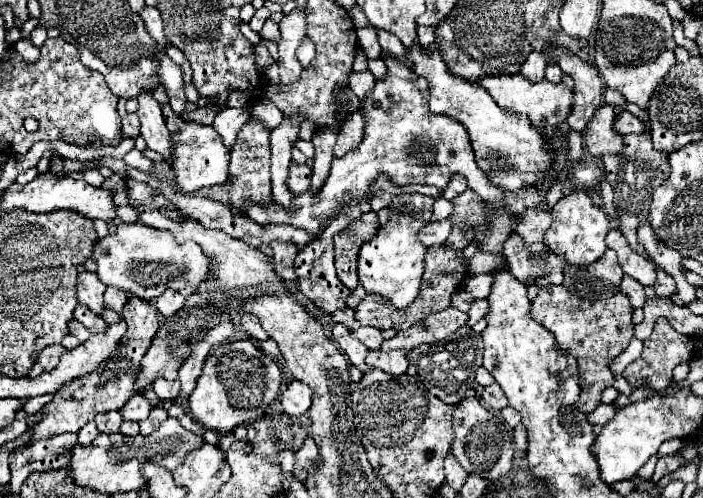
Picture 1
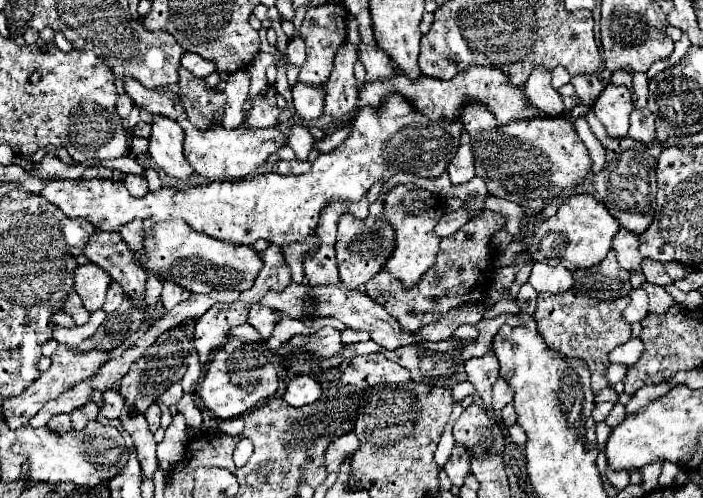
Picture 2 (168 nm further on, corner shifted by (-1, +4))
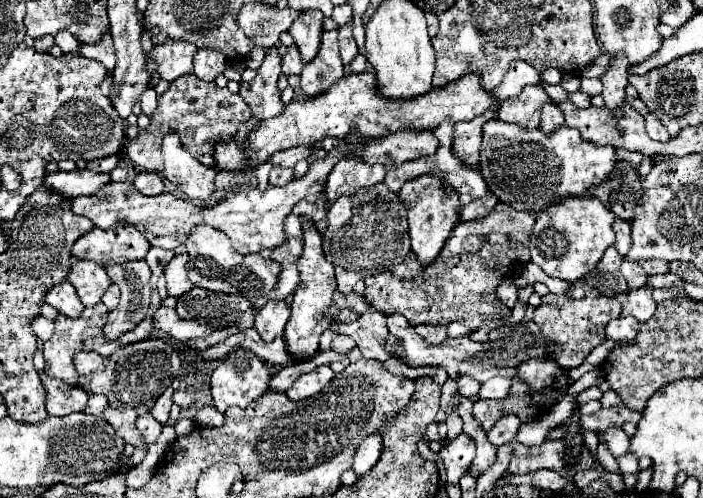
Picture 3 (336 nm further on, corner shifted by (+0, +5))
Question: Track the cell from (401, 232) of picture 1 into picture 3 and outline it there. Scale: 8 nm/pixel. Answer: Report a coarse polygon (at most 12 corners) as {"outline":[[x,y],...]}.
{"outline":[[443,178],[405,182],[411,248],[435,260],[461,222],[459,194]]}

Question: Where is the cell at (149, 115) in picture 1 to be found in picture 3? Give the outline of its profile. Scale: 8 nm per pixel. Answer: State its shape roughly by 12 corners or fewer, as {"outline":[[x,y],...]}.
{"outline":[[177,134],[163,140],[165,178],[193,200],[213,194],[215,168],[195,160]]}

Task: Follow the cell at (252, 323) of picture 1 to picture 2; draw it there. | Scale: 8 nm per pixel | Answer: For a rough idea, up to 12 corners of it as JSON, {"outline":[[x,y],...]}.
{"outline":[[260,303],[250,307],[248,323],[270,339],[278,315]]}

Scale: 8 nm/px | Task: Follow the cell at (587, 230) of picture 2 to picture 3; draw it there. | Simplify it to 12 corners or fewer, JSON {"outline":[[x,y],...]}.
{"outline":[[593,196],[543,210],[531,262],[565,282],[613,244],[613,212]]}

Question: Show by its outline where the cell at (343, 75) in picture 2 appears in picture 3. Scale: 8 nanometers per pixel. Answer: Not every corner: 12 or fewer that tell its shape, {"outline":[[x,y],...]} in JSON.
{"outline":[[351,20],[339,28],[343,64],[359,54]]}

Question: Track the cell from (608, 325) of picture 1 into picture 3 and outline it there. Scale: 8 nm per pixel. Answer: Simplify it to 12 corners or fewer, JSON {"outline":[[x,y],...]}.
{"outline":[[579,280],[545,296],[533,322],[577,368],[605,342],[621,302]]}

